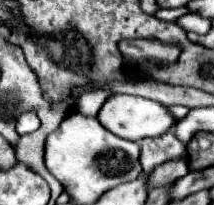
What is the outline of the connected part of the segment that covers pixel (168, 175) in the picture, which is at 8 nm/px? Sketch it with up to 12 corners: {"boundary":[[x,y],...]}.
{"boundary":[[187,153],[183,159],[155,167],[149,189],[173,183],[189,173]]}

